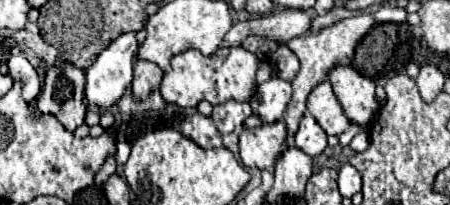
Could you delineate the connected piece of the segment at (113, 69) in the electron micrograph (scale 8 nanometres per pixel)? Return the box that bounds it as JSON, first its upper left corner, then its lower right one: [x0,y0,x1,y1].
[86,32,138,108]

